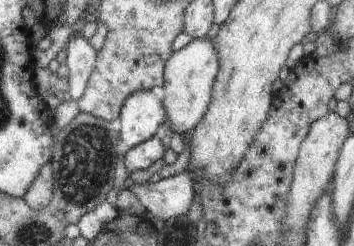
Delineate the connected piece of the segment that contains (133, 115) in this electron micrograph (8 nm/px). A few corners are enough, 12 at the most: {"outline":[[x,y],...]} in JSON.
{"outline":[[158,91],[128,96],[119,137],[133,148],[166,120]]}

